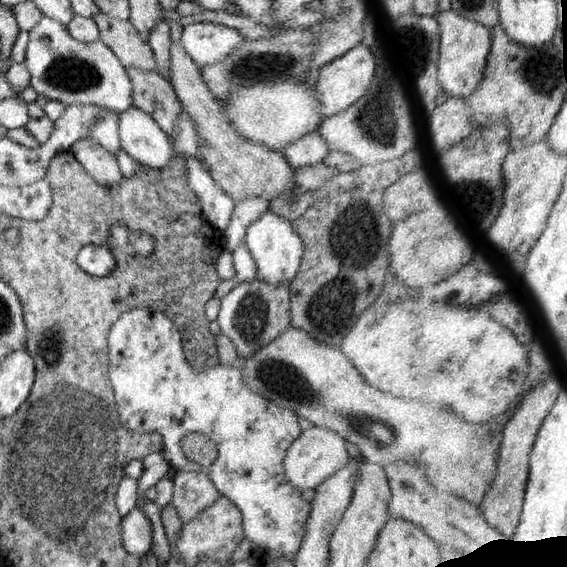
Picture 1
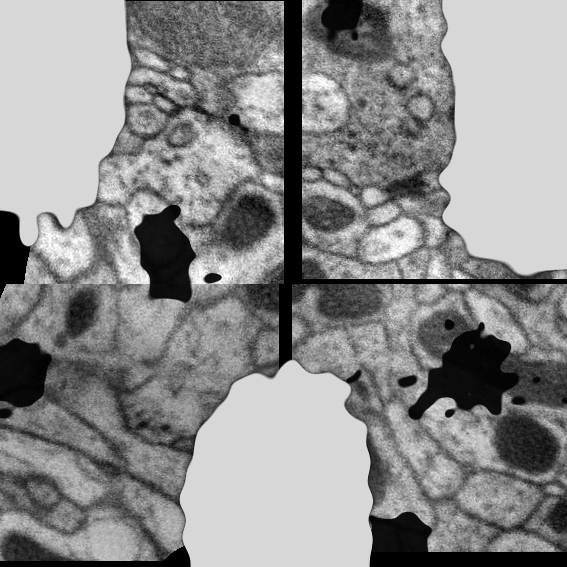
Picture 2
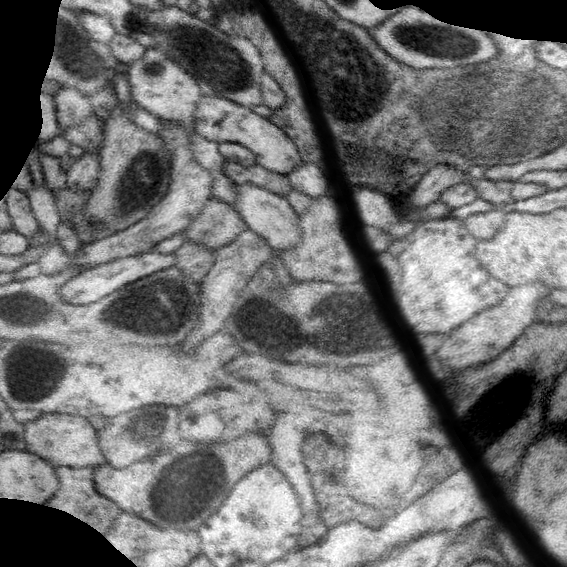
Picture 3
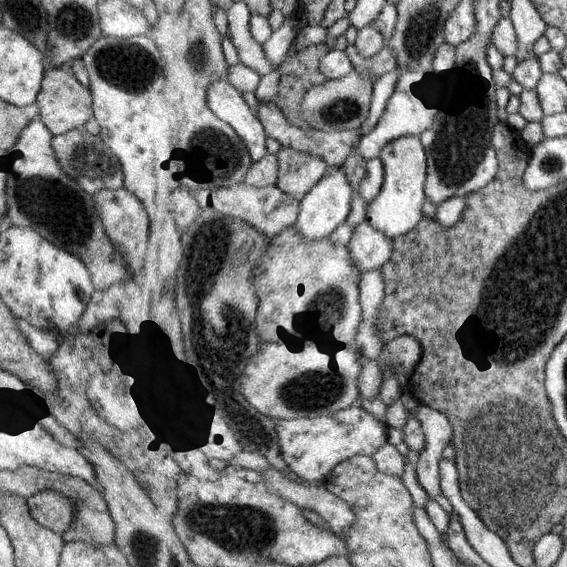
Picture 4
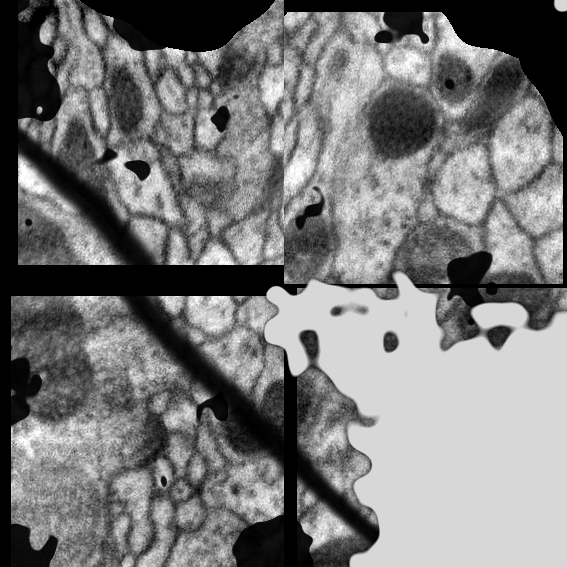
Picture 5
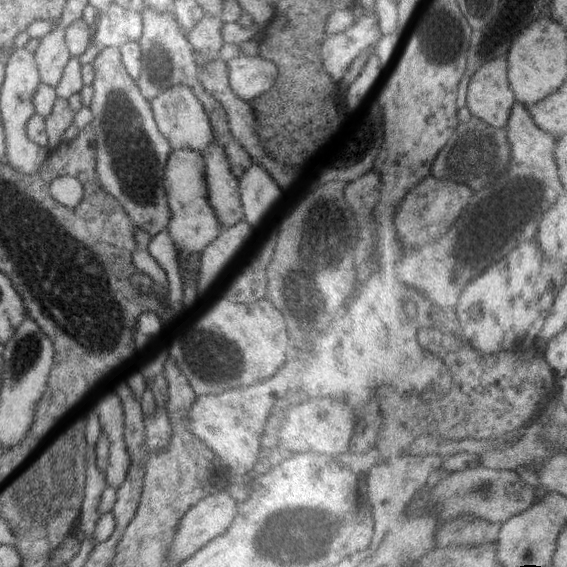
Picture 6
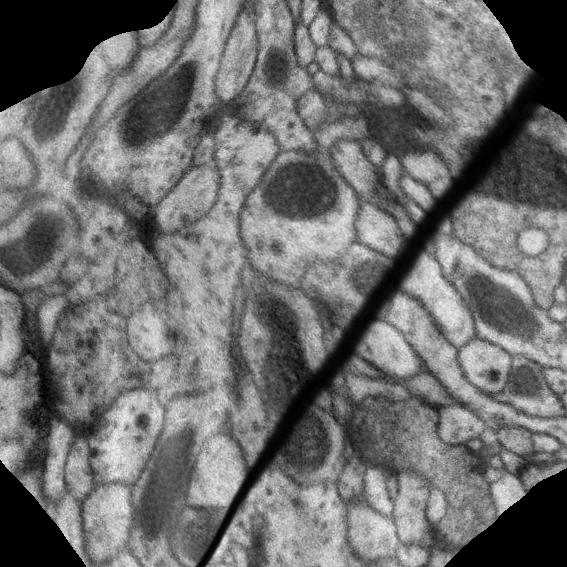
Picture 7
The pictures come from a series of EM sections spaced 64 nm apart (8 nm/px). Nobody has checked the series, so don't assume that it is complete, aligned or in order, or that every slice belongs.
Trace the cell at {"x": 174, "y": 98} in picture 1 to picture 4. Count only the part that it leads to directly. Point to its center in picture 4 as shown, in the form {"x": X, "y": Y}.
{"x": 333, "y": 146}

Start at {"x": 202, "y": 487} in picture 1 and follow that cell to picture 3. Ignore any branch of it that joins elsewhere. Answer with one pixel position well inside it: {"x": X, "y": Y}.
{"x": 485, "y": 226}

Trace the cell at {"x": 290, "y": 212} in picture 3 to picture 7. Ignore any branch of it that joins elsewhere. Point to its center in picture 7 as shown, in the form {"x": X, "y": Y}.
{"x": 380, "y": 343}

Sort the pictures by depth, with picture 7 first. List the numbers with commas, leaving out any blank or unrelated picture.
7, 6, 5, 4, 3, 2, 1

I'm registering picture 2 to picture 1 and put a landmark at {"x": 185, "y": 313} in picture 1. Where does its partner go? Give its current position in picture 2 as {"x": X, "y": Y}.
{"x": 334, "y": 148}

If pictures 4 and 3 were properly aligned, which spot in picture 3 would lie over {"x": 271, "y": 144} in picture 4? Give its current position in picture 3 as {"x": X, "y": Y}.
{"x": 157, "y": 247}

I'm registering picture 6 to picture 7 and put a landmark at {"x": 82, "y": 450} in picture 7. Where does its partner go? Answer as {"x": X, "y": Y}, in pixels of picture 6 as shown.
{"x": 550, "y": 324}

